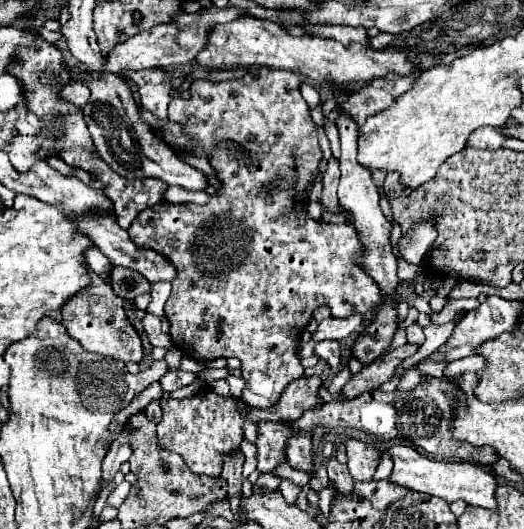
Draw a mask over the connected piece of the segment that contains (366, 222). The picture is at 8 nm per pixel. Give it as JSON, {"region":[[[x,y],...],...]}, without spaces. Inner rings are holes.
{"region":[[[345,111],[339,113],[337,119],[337,129],[339,129],[339,137],[341,137],[341,183],[339,183],[339,203],[341,207],[347,207],[347,211],[355,217],[355,229],[359,233],[359,239],[363,243],[363,269],[369,271],[371,277],[375,277],[375,281],[379,283],[383,297],[391,297],[395,295],[395,289],[399,287],[399,277],[397,277],[397,263],[395,263],[395,255],[391,249],[391,221],[387,221],[387,217],[383,215],[381,207],[379,207],[379,191],[371,181],[369,171],[357,163],[357,139],[359,139],[359,125],[357,121],[353,121]]]}

